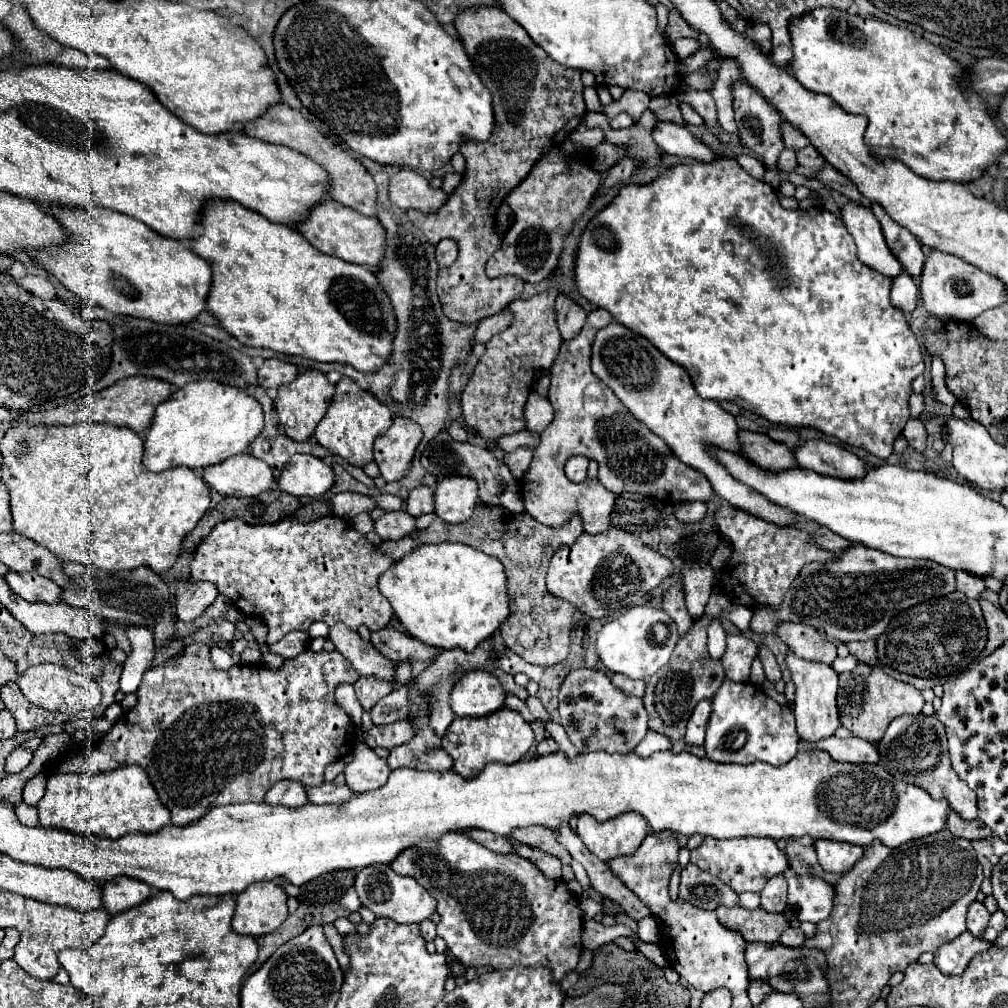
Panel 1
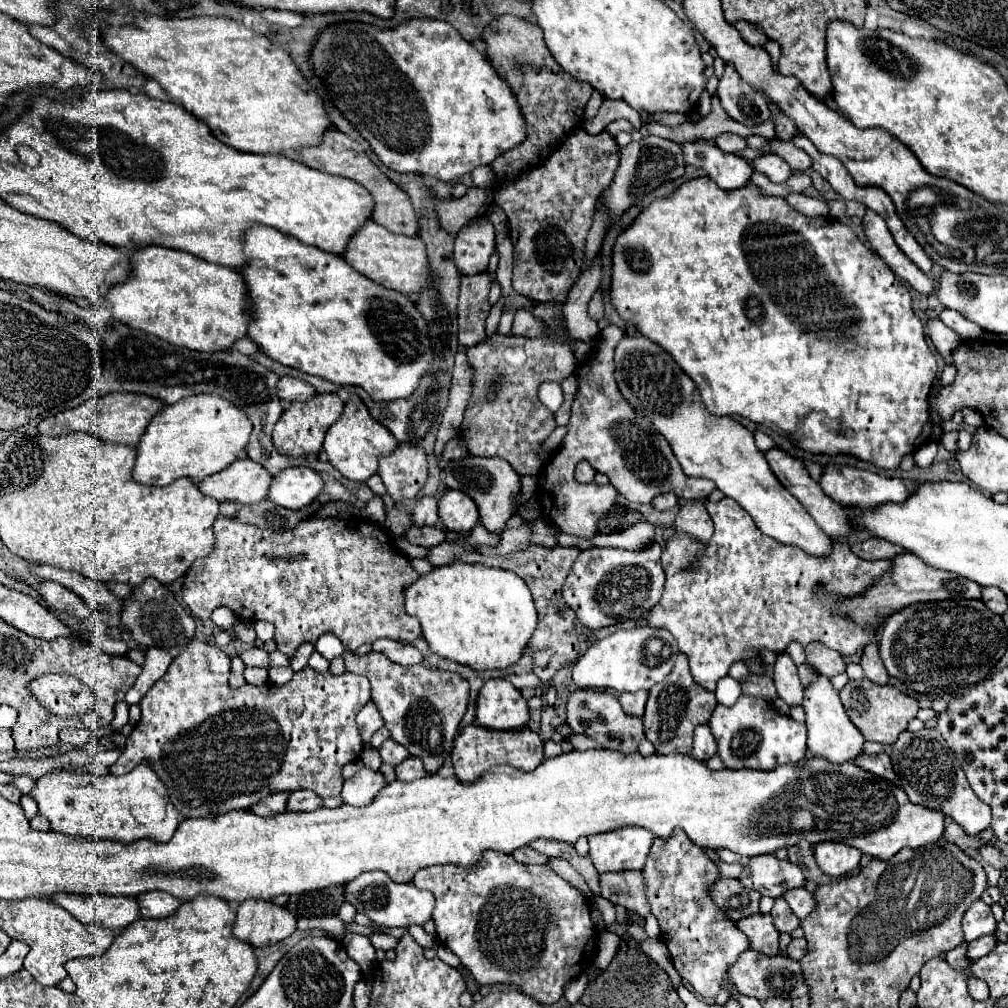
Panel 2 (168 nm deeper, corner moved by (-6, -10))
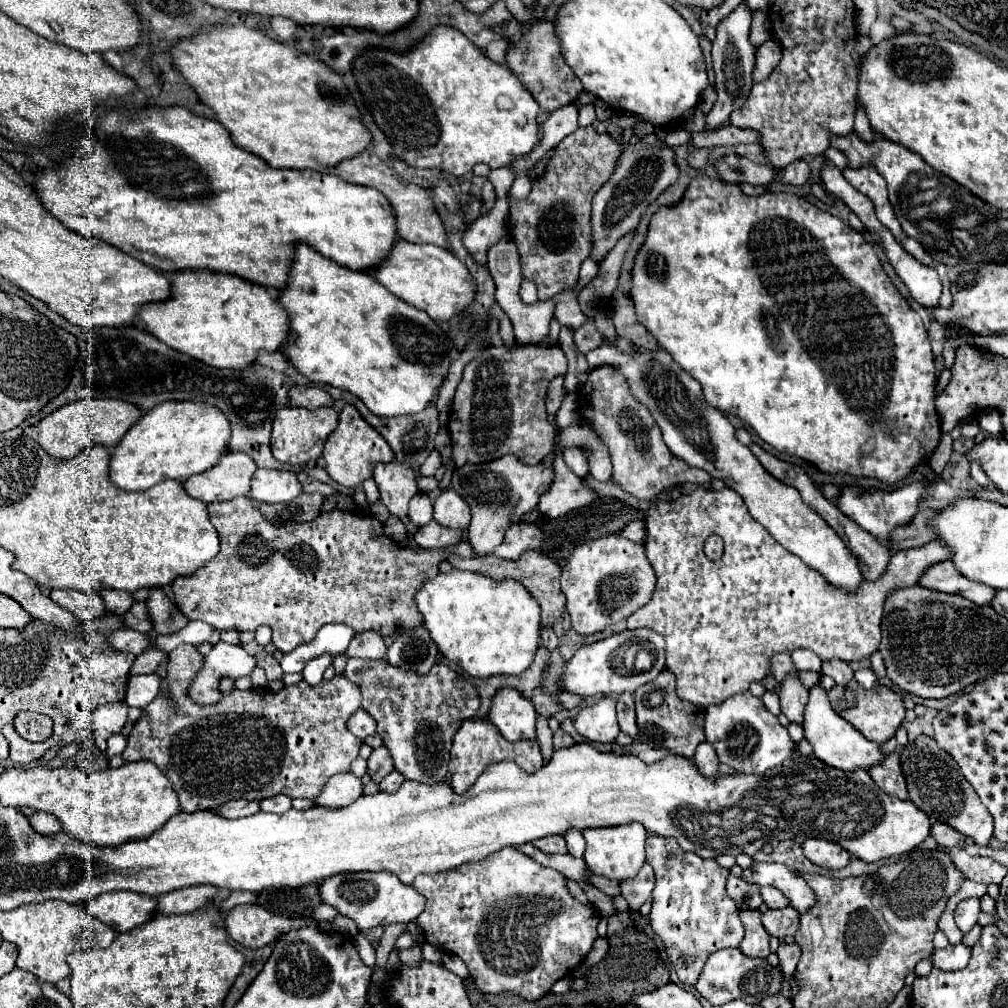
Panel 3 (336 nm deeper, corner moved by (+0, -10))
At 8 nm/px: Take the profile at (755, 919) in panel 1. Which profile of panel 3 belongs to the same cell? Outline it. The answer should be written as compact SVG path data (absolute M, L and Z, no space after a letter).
M757 910L741 912L741 922L745 926L745 938L741 942L741 952L751 958L769 956L769 934L763 930L761 914Z

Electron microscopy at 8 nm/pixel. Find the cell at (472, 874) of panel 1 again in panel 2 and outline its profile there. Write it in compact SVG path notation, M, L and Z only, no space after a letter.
M487 850L473 866L427 866L411 882L421 890L433 892L437 900L433 910L437 938L461 958L461 964L479 984L511 984L543 1004L553 1004L563 996L565 984L577 978L579 972L583 974L593 960L595 928L589 916L589 902L545 864L527 866L515 862L509 854Z

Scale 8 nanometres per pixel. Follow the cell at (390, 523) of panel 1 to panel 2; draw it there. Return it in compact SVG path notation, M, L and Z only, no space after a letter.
M411 526L407 532L405 532L405 540L415 544L415 546L423 546L423 548L431 548L431 546L437 546L439 542L445 540L445 534L441 528L433 528L433 526Z

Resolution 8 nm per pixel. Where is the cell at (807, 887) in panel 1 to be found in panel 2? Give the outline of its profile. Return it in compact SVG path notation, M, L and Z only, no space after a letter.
M805 886L803 888L793 888L793 890L787 890L783 894L783 898L787 900L787 904L791 906L791 910L795 912L795 916L799 920L805 920L815 908L817 908L817 900L813 896L813 892L809 892Z

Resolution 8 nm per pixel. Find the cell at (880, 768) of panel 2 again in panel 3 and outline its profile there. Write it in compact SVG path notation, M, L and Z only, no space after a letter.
M891 752L887 754L885 762L881 766L873 766L869 770L871 778L875 780L875 784L889 796L897 796L901 800L909 800L907 794L907 784L905 784L905 776L901 770L901 762L899 762L899 752Z

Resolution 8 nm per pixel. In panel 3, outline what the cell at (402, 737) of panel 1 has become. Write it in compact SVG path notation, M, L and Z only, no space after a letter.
M375 748L371 758L367 760L369 768L367 774L371 776L373 782L381 782L381 778L385 778L389 772L393 772L393 760L389 758L389 752L385 748Z

